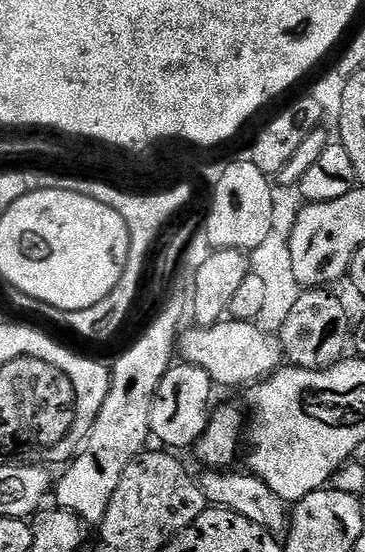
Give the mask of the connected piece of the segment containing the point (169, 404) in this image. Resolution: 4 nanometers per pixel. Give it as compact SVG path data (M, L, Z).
M183 363L173 364L172 368L166 371L162 383L158 383L158 391L154 395L154 403L150 407L148 428L151 436L155 440L157 437L164 444L161 446L167 447L169 450L180 451L176 449L188 448L188 450L191 450L206 431L209 416L213 412L214 402L212 403L212 389L214 390L214 383L210 379L210 375L206 371L202 371L202 367L194 367L193 365Z

